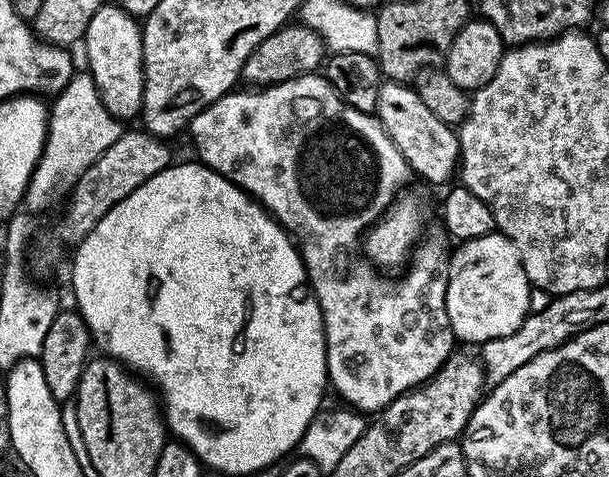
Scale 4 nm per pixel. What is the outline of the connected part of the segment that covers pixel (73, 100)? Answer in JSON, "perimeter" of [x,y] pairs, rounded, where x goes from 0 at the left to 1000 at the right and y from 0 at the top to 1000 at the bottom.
{"perimeter":[[[143,151],[118,155],[110,182],[89,199],[82,216],[77,298],[38,407],[36,430],[51,440],[74,438],[95,411],[102,390],[122,390],[123,379],[176,317],[179,302],[186,302],[202,283],[202,277],[204,266],[195,249],[174,231],[149,157]]]}

